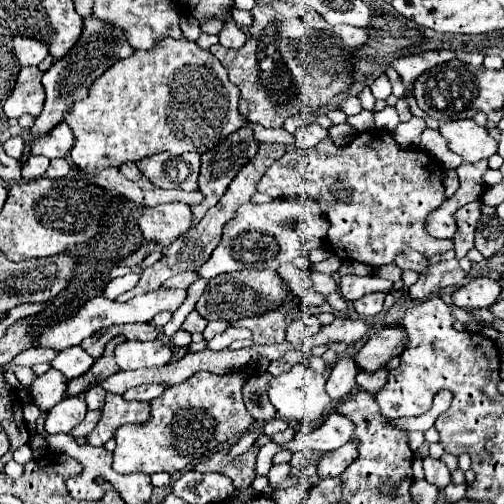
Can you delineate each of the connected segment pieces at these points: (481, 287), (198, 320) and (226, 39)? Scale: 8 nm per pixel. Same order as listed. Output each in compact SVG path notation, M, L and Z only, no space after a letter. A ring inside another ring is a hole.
M478 277L452 293L452 305L460 309L482 309L490 307L498 299L498 295L500 295L498 281Z
M194 309L188 317L186 317L186 321L184 321L184 325L182 325L182 329L184 331L188 331L188 333L194 333L194 331L204 331L204 327L206 327L206 319Z
M226 21L220 31L220 45L240 49L246 43L246 35L240 31L240 27L234 21Z

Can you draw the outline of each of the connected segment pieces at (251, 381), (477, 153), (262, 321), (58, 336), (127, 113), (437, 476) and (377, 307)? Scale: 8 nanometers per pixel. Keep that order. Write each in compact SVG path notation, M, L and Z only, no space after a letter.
M254 373L246 379L246 385L242 387L246 409L256 421L270 421L276 415L276 409L272 409L268 395L266 395L268 379L272 379L270 373Z
M472 119L446 121L438 131L448 141L448 147L468 163L488 159L496 153L496 141Z
M294 301L288 309L280 309L280 311L272 311L260 317L250 317L244 321L234 321L232 327L246 327L252 331L252 340L254 344L270 345L274 343L282 343L286 339L286 313L296 311L298 309L298 301Z
M156 289L138 297L132 297L126 303L118 303L118 301L110 301L104 297L94 297L88 299L78 311L74 311L70 317L64 317L60 321L54 321L52 325L48 325L48 329L44 329L44 333L38 337L36 347L48 347L54 351L62 351L66 347L72 345L80 345L86 337L98 333L100 329L106 329L110 325L122 325L122 323L140 323L140 321L150 321L156 313L160 311L170 311L174 313L186 299L186 289Z
M164 39L158 41L148 51L134 51L132 57L120 59L112 65L102 77L92 83L90 95L84 101L78 101L68 113L68 125L74 133L74 147L70 157L76 167L86 173L96 173L104 165L122 165L124 161L140 161L140 157L150 157L152 153L170 151L172 155L180 155L186 151L204 153L216 147L230 133L248 127L256 141L262 143L282 143L292 147L292 135L286 129L264 129L242 117L238 113L238 97L240 91L236 85L228 81L228 73L222 63L212 57L210 51L200 49L194 41L188 39Z
M420 453L416 457L422 459L428 483L436 485L438 489L444 489L446 485L450 485L450 471L448 471L448 467L440 459L432 459L430 455L420 455Z
M370 293L370 295L364 295L360 297L358 301L354 301L354 309L360 313L360 315L378 315L382 311L382 305L384 305L384 297L386 293Z

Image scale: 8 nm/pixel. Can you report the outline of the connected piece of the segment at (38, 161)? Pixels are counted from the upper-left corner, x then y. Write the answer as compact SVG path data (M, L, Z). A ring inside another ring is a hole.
M32 155L28 159L28 165L22 167L22 175L24 175L24 179L38 179L38 177L42 177L46 173L48 165L50 165L50 159L46 159L46 157L34 157Z

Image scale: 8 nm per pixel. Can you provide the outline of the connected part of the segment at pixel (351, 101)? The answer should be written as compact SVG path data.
M346 97L342 99L338 105L336 105L342 113L346 115L358 115L362 111L362 105L360 105L360 99L358 97Z

